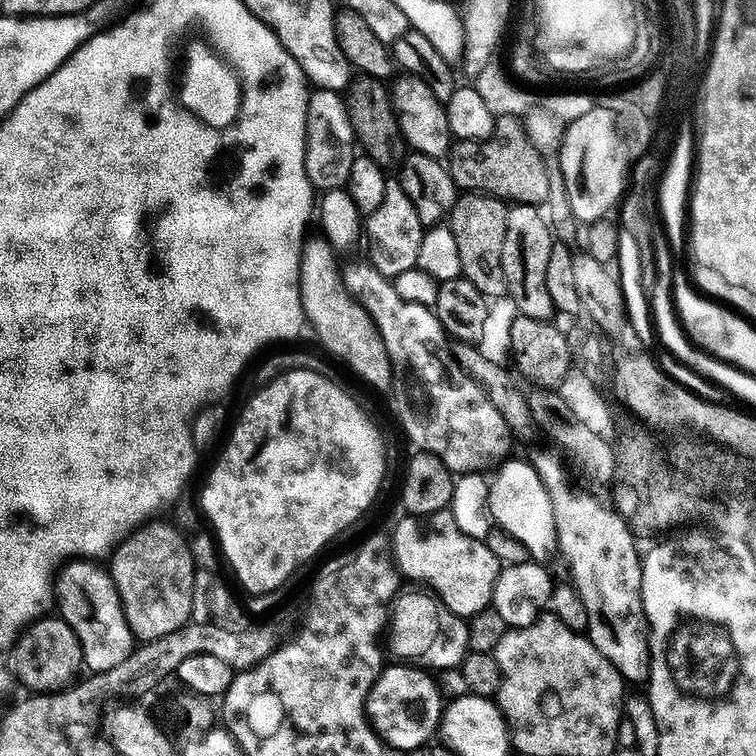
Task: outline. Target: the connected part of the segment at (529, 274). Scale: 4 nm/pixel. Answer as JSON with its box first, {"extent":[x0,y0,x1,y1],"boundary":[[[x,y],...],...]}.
{"extent":[502,203,554,321],"boundary":[[[513,203],[508,210],[506,222],[506,242],[502,242],[502,270],[506,274],[507,295],[512,296],[515,311],[526,318],[538,318],[551,321],[554,307],[551,296],[546,288],[546,266],[550,263],[551,246],[554,241],[553,232],[549,225],[549,217],[535,204]]]}

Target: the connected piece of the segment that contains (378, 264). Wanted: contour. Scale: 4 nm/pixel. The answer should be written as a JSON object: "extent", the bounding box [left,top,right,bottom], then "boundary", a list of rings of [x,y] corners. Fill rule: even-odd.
{"extent":[362,178,425,278],"boundary":[[[389,178],[386,194],[378,205],[378,210],[367,213],[362,224],[366,244],[368,240],[367,259],[378,270],[378,274],[391,278],[416,267],[425,227],[422,218],[418,218],[418,210],[414,210],[414,202],[406,198],[406,190],[402,190],[399,179]]]}

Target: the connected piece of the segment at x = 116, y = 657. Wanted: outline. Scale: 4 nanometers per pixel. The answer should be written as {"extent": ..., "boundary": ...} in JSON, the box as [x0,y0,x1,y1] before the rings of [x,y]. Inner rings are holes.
{"extent":[54,558,134,674],"boundary":[[[86,558],[66,564],[56,579],[54,597],[60,619],[65,620],[74,634],[78,634],[84,668],[92,674],[114,670],[114,666],[126,662],[134,647],[134,637],[126,622],[126,614],[122,610],[111,571],[107,567],[99,568],[96,564],[99,563]]]}

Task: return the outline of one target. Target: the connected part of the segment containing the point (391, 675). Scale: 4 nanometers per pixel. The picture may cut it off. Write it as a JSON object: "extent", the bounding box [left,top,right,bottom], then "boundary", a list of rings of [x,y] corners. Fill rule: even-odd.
{"extent":[366,662,442,754],"boundary":[[[392,662],[374,682],[368,695],[366,715],[368,723],[389,749],[401,748],[404,754],[411,754],[416,748],[425,747],[437,735],[442,699],[439,686],[428,676],[431,675],[419,666]]]}

